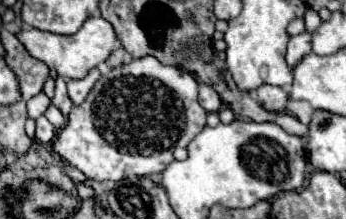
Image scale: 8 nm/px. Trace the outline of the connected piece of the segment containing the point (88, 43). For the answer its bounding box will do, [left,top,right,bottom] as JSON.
[17,17,117,79]

